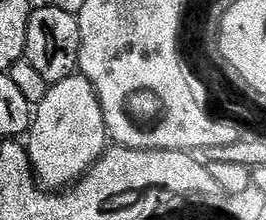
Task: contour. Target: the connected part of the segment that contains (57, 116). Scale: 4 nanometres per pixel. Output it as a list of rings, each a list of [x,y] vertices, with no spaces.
[[[76,72],[65,80],[48,85],[45,100],[34,107],[31,128],[25,135],[25,145],[36,179],[51,192],[59,192],[75,185],[87,173],[87,169],[105,153],[109,146],[109,135],[105,116],[101,112],[101,100],[93,84],[83,74]]]

